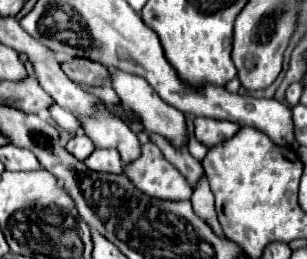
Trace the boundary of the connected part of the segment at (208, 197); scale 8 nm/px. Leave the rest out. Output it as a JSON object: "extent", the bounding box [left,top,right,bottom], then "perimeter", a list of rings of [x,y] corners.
{"extent":[190,176,222,234],"perimeter":[[[202,176],[200,184],[196,184],[190,202],[192,202],[196,214],[200,214],[200,218],[208,220],[208,224],[210,224],[218,234],[222,234],[220,224],[218,224],[218,218],[216,218],[216,210],[214,210],[214,196],[212,196],[212,190],[210,190],[210,186],[208,186],[206,176]]]}

